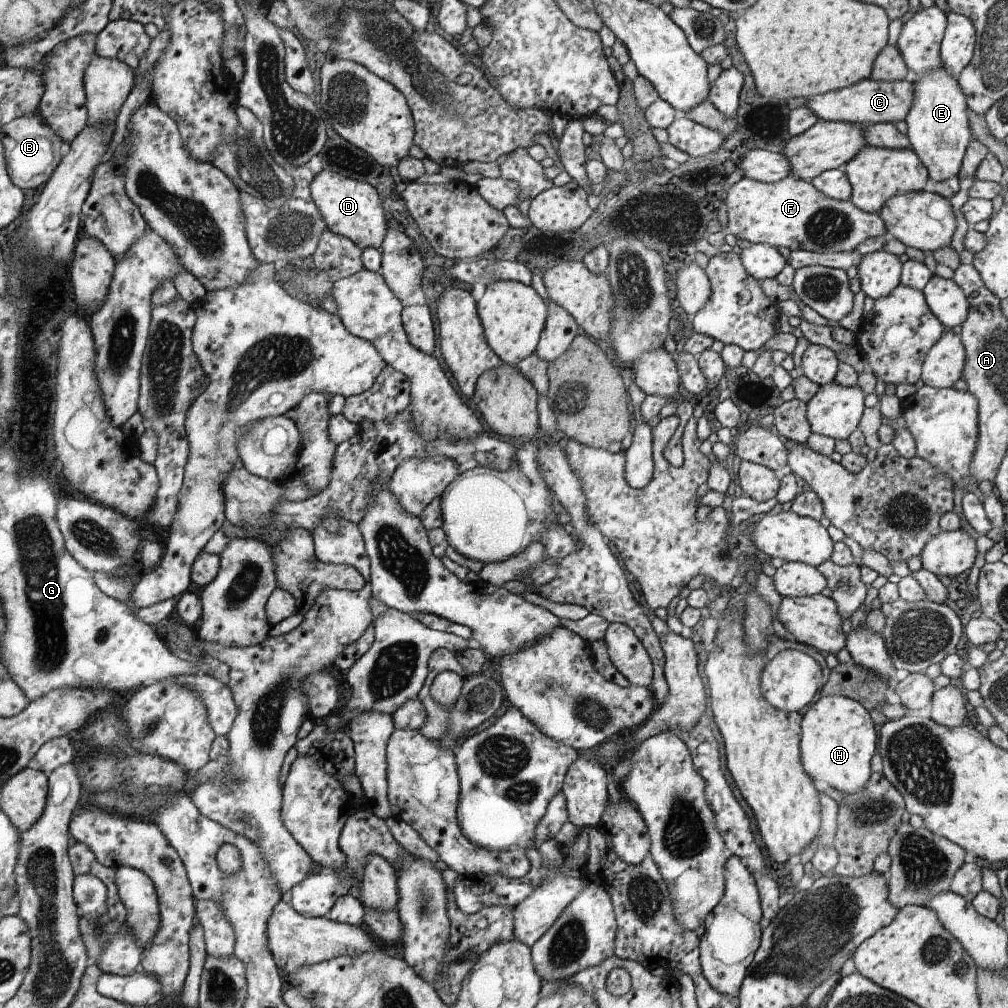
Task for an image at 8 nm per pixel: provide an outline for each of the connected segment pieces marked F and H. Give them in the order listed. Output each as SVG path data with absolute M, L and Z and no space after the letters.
M793 176L774 183L744 177L728 189L725 203L728 232L752 244L768 244L790 251L842 253L855 251L868 238L889 236L879 214L868 214L849 201L832 200L820 194L810 182Z
M839 695L820 696L820 700L814 702L803 715L800 724L800 762L806 774L815 780L817 785L832 787L843 794L858 794L860 790L864 790L872 774L871 760L877 753L878 742L874 722L868 710L865 710L860 702Z

